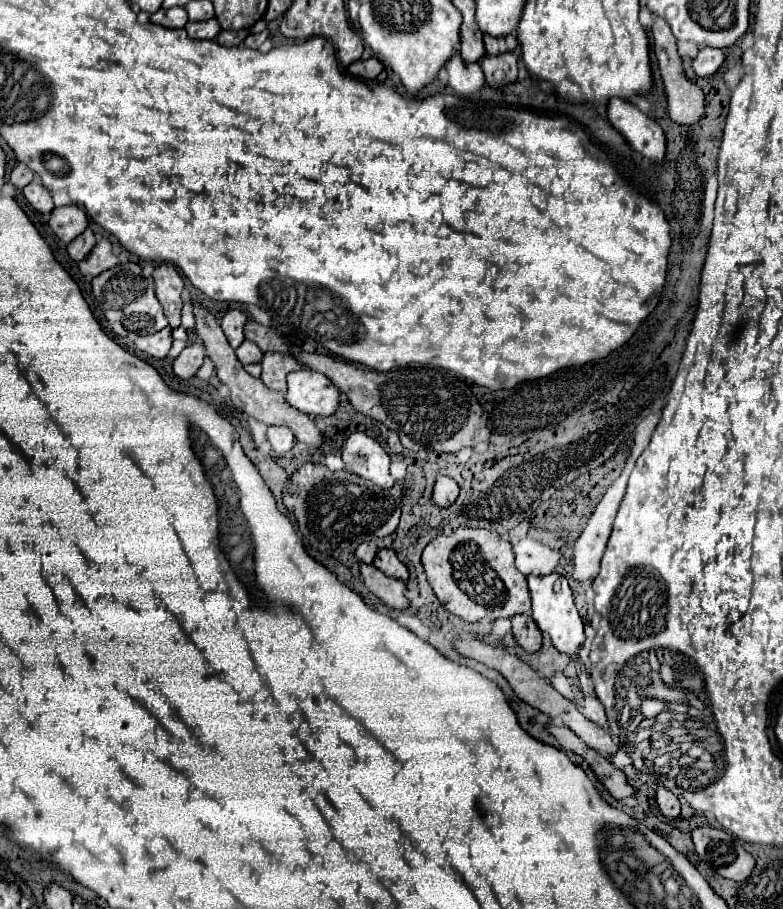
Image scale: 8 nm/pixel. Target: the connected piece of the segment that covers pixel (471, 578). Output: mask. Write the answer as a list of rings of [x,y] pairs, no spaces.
[[[458,528],[450,536],[434,538],[422,552],[422,566],[426,570],[428,582],[436,592],[440,604],[454,616],[460,616],[466,622],[478,620],[500,620],[512,618],[516,614],[524,614],[530,610],[530,592],[526,584],[526,576],[516,570],[514,554],[510,542],[500,540],[500,536],[492,530],[474,530],[474,528]]]

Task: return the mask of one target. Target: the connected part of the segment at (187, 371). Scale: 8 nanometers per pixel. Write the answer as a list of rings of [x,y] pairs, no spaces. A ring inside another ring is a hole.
[[[200,342],[186,346],[180,356],[174,360],[174,372],[180,378],[192,378],[196,370],[202,366],[204,360],[204,346]]]

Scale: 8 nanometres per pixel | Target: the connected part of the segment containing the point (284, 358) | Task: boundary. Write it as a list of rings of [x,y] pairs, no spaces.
[[[266,352],[262,360],[262,382],[272,390],[286,390],[286,376],[294,370],[304,368],[300,362],[296,362],[290,354],[280,352]]]

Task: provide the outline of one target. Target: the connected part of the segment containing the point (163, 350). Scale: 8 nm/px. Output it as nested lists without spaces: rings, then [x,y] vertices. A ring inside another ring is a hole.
[[[166,326],[164,330],[160,330],[156,334],[136,338],[136,348],[142,352],[148,352],[150,356],[156,356],[156,358],[168,356],[170,346],[172,346],[172,328],[170,326]]]

